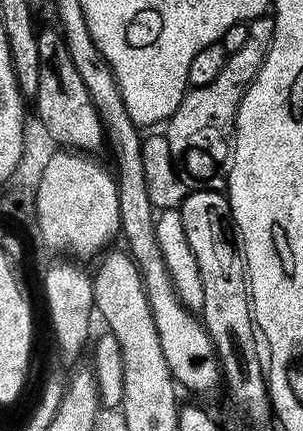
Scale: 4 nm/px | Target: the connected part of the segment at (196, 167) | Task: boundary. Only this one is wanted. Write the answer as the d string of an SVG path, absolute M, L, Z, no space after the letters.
M272 16L253 20L248 28L246 44L242 44L238 52L228 55L221 74L211 84L191 87L185 93L182 104L178 104L168 119L166 137L170 144L170 156L185 183L206 190L225 189L228 169L232 167L236 113L250 84L255 82L264 57L268 55L275 23L275 17Z

